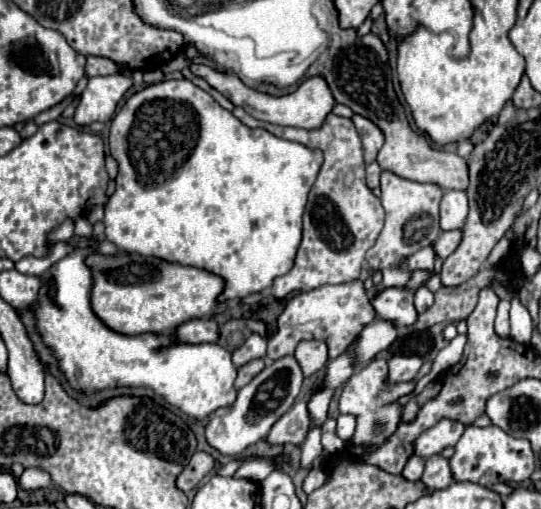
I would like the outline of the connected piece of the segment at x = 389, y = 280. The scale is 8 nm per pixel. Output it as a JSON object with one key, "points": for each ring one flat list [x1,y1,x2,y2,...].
{"points":[[397,265,387,267,387,269,383,269,383,283,377,287,377,291,385,289,385,287,405,287,407,279,409,279,407,271,399,269]]}

